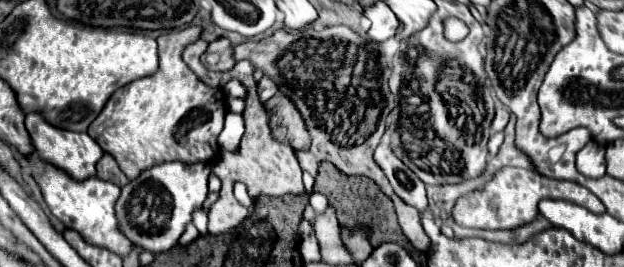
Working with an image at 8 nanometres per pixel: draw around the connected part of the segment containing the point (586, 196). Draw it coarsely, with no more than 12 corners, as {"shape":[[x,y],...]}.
{"shape":[[502,167],[460,197],[462,227],[514,229],[538,215],[540,199],[564,199],[592,213],[586,187]]}

